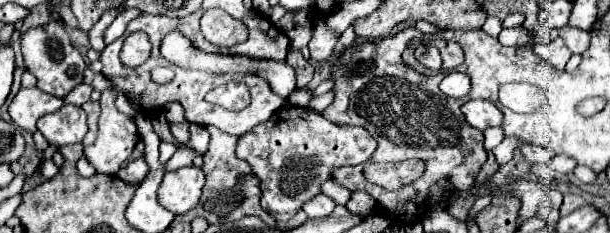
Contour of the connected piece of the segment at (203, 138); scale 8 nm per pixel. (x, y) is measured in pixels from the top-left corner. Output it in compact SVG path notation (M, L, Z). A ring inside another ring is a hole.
M191 124L189 134L191 134L189 140L185 144L181 144L181 148L191 148L197 152L197 156L203 156L209 148L209 132L199 124Z

